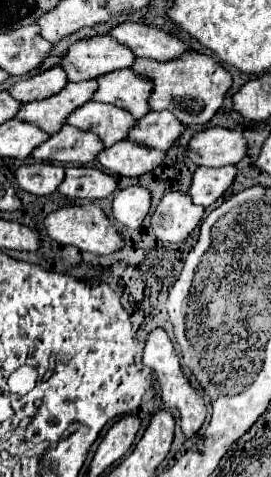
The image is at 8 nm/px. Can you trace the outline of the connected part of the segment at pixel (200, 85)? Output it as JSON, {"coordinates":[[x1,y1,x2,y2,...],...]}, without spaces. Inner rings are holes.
{"coordinates":[[186,51,178,61,146,61,144,57,138,57,130,69,138,75,144,75,152,83,150,109,166,109,174,113,178,121,184,121,184,125,208,123,222,107,224,95,232,85,232,75,218,61,200,51]]}

